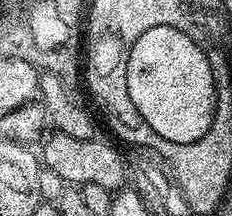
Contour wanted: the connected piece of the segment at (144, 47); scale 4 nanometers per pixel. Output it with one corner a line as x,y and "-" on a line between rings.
153,26
153,30
145,30
133,42
133,50
127,63
127,93
133,98
133,106
141,114
144,125
159,135
163,142
177,142
181,146
189,142
197,142
211,129
211,119
215,117
215,79
213,70
207,61
207,53
199,49
200,41
186,32
170,26

